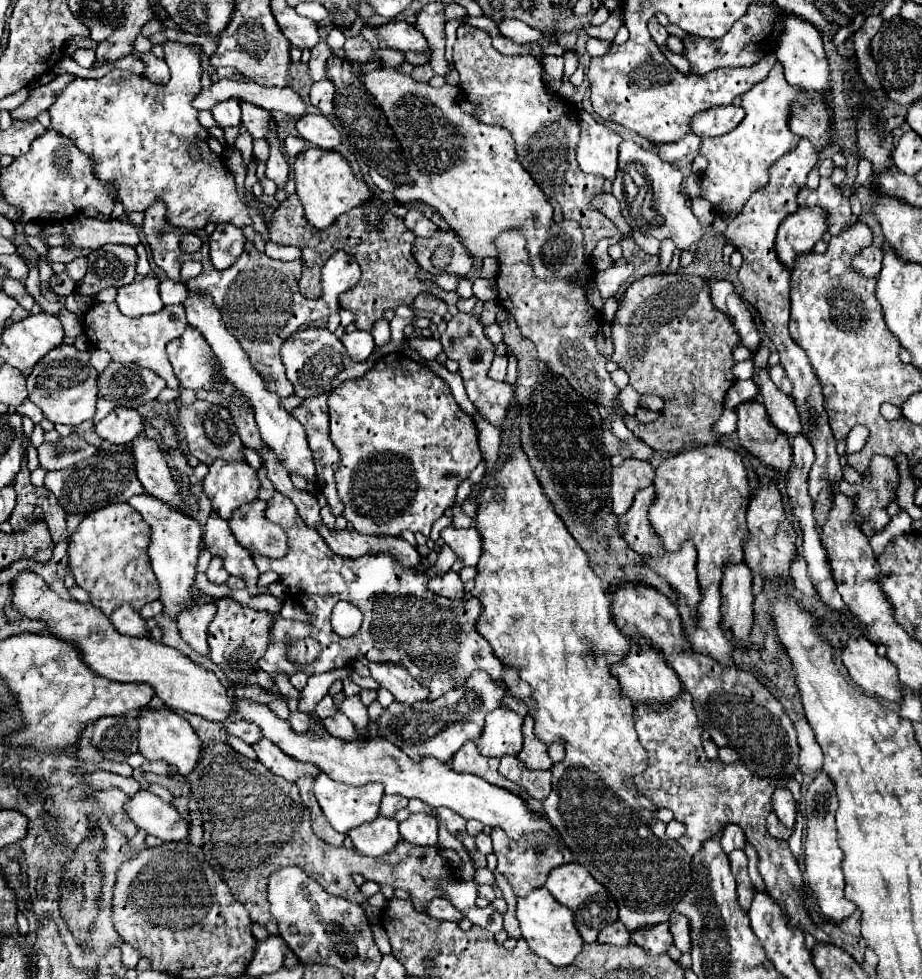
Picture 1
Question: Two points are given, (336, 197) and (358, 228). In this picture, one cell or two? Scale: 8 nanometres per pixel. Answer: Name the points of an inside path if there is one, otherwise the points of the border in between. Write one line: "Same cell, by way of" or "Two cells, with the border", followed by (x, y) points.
Two cells, with the border (295, 194), (302, 202), (305, 218), (318, 229), (331, 227), (340, 215), (365, 204), (375, 195)

